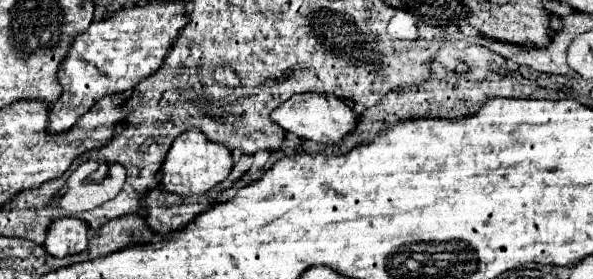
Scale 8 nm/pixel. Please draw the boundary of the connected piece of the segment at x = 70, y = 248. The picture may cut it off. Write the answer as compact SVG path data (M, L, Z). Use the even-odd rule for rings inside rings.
M57 218L49 224L45 250L55 258L65 258L71 254L79 254L87 248L87 224L79 218Z

